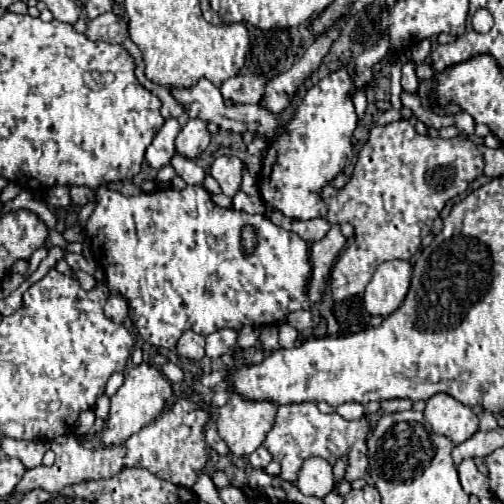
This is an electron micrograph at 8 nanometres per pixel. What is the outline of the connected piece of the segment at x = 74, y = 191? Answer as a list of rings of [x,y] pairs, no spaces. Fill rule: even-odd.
[[[77,185],[69,187],[69,197],[79,207],[83,207],[89,201],[89,195],[91,195],[91,189],[89,187],[77,187]]]

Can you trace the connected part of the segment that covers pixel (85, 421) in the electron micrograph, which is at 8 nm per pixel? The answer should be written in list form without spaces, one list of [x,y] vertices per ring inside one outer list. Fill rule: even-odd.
[[[83,411],[79,415],[77,427],[75,427],[75,435],[85,435],[93,427],[93,421],[95,421],[95,413],[93,411]]]

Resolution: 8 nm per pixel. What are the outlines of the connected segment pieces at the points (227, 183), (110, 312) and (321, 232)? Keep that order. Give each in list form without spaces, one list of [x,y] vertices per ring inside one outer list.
[[[217,157],[211,165],[211,177],[221,185],[223,195],[233,197],[241,185],[241,159],[237,157]]]
[[[111,295],[105,303],[105,315],[115,323],[125,323],[125,319],[129,317],[129,307],[125,299],[121,299],[121,295]]]
[[[321,217],[309,219],[309,221],[291,221],[291,227],[289,227],[289,231],[297,233],[307,243],[323,239],[329,229],[331,229],[331,223],[327,219],[321,219]]]

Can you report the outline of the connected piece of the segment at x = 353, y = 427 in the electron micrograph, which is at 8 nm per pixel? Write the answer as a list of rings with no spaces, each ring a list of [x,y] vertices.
[[[291,403],[291,405],[279,405],[277,409],[277,419],[273,429],[267,433],[267,439],[263,447],[273,455],[273,459],[281,461],[281,479],[295,483],[297,471],[303,463],[303,459],[319,455],[335,463],[335,459],[341,453],[349,455],[349,467],[345,473],[347,481],[359,479],[367,471],[367,445],[365,445],[365,435],[371,429],[371,423],[367,417],[359,421],[345,421],[337,413],[323,415],[315,403]]]

